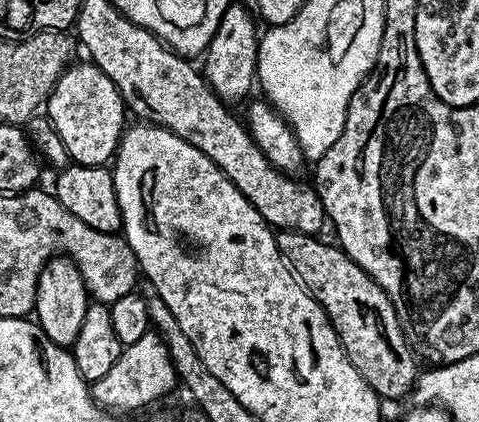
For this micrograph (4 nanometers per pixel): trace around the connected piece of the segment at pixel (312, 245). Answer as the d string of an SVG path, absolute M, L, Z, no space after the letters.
M287 229L277 230L275 237L280 256L300 284L322 305L354 369L362 373L381 400L411 396L418 378L418 359L402 333L402 325L398 325L390 297L335 242L323 243L323 238Z

